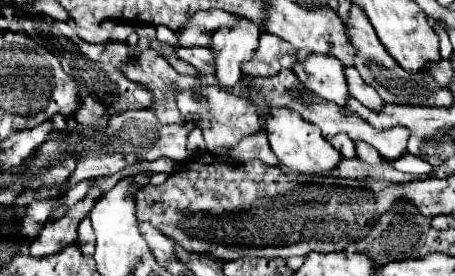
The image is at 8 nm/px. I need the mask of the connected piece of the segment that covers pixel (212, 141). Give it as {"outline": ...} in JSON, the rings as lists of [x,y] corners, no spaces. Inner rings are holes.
{"outline":[[[201,87],[197,91],[183,91],[177,95],[175,103],[177,103],[177,109],[181,115],[199,113],[199,127],[203,131],[209,151],[215,151],[217,147],[233,147],[239,143],[241,137],[259,131],[259,115],[257,115],[253,103],[249,103],[243,97],[235,97],[221,87]],[[199,97],[203,97],[205,101],[197,103]]]}

